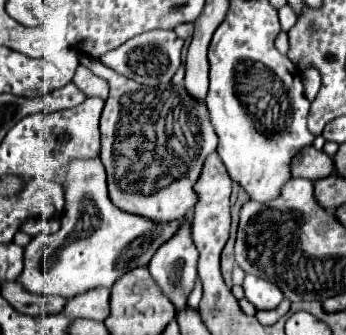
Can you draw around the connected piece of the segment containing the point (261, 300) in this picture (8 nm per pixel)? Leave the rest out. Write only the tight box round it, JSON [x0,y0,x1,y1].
[242,275,284,311]

